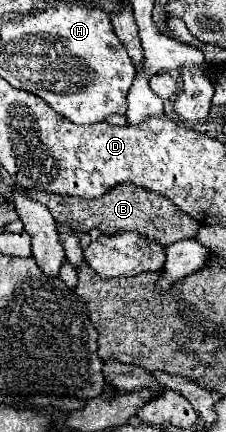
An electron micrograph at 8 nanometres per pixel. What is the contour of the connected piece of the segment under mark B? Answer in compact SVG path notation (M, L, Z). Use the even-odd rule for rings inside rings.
M120 184L94 200L70 198L70 196L48 194L48 192L30 192L30 190L28 190L28 196L32 200L42 202L50 210L56 222L70 224L70 228L74 228L76 232L78 230L88 232L92 228L100 228L102 234L114 234L120 230L136 230L144 234L148 240L182 240L182 238L194 238L200 226L186 212L178 210L176 204L172 204L166 196L150 192L136 184Z

